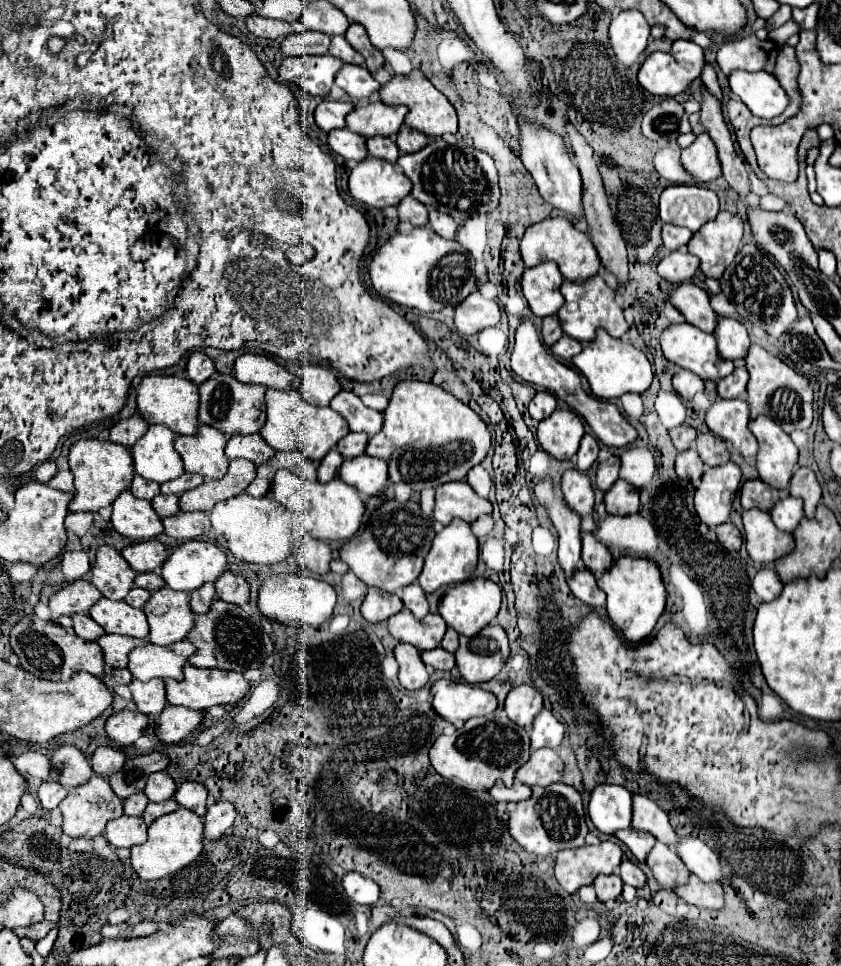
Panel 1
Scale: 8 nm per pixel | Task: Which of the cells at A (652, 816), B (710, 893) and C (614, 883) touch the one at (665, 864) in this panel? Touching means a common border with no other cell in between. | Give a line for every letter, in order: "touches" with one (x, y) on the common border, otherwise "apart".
A: touches (666, 845)
B: touches (683, 883)
C: apart

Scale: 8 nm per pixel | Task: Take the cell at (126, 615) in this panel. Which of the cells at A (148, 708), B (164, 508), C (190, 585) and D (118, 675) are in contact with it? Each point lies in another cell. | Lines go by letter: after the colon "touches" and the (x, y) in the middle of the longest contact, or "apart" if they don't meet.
A: apart
B: apart
C: apart
D: apart

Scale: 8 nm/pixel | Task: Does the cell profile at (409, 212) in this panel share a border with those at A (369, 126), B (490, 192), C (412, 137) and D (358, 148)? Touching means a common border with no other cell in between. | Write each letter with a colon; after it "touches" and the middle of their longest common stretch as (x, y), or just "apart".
A: apart
B: touches (420, 201)
C: apart
D: apart

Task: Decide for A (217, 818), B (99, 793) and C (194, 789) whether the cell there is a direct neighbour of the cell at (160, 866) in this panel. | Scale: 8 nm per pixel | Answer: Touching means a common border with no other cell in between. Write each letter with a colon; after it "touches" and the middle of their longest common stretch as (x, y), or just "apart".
A: touches (203, 830)
B: apart
C: touches (192, 811)

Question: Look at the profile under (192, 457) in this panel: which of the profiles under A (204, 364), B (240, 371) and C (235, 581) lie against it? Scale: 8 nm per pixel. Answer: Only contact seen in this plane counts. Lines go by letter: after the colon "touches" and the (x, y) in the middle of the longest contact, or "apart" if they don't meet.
A: apart
B: apart
C: apart

